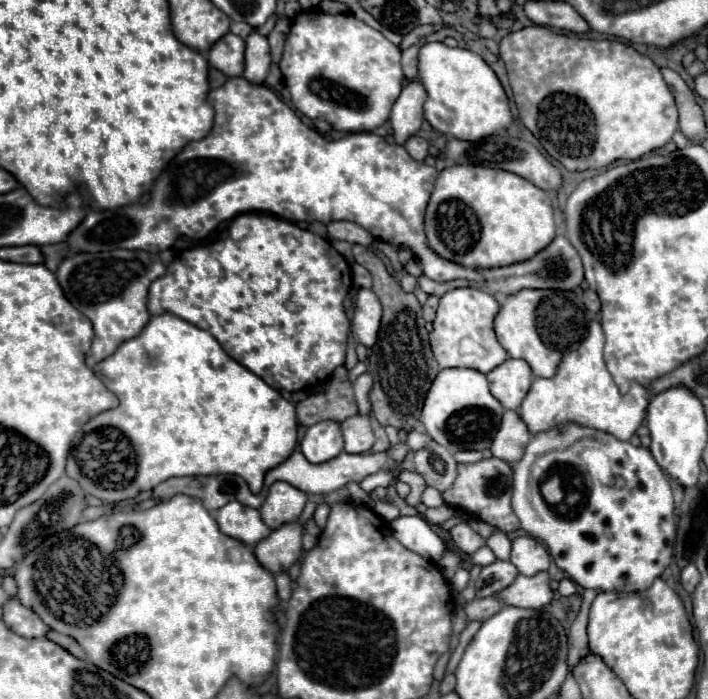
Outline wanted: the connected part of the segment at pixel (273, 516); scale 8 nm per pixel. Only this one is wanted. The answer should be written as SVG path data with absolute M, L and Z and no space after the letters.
M274 482L264 500L264 524L272 530L296 520L306 504L306 494L288 482Z

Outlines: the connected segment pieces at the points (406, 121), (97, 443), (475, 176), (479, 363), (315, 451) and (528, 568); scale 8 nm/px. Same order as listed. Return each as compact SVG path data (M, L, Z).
M418 78L408 80L390 114L390 124L398 144L404 144L408 136L420 130L420 124L424 120L424 110L422 110L424 102L426 102L424 84Z
M174 314L152 316L136 338L126 340L112 356L98 362L94 372L118 396L120 404L82 426L74 438L66 474L76 478L88 494L104 502L134 498L138 492L152 490L174 476L210 474L238 474L258 494L266 472L284 462L296 446L298 422L294 404L282 398L260 376L232 360L212 334Z
M462 164L440 172L426 206L424 230L428 246L440 258L478 270L534 258L556 236L548 192L506 170Z
M456 288L440 298L438 312L434 318L434 332L430 334L430 346L436 362L442 368L472 368L488 374L504 360L508 360L506 350L500 346L494 334L494 316L500 304L488 292L476 288Z
M326 420L312 424L302 438L300 450L308 458L308 462L320 464L336 458L344 448L344 440L340 434L340 424Z
M518 536L512 540L510 562L520 570L520 574L532 576L542 570L548 570L550 554L538 540L530 536Z

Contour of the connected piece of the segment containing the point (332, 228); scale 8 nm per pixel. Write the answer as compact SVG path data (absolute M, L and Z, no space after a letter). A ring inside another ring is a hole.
M330 222L326 228L332 240L346 240L350 244L362 246L370 246L374 242L374 236L368 234L368 230L364 230L362 226L356 226L354 222Z

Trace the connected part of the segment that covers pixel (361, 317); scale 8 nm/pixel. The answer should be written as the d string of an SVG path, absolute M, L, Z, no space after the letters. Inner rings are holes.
M362 288L356 296L356 308L354 308L354 320L352 320L352 330L360 344L368 348L376 344L380 318L382 318L380 300L372 290Z

